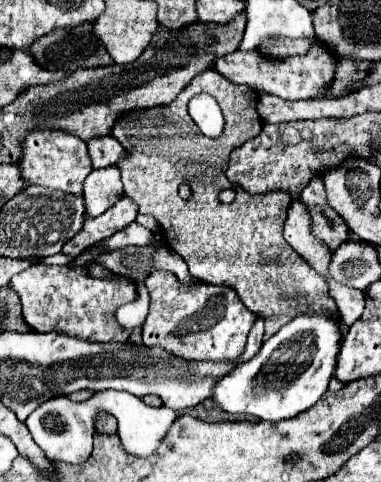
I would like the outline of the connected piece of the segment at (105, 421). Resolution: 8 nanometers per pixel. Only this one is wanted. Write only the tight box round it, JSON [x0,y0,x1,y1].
[96,413,116,433]

